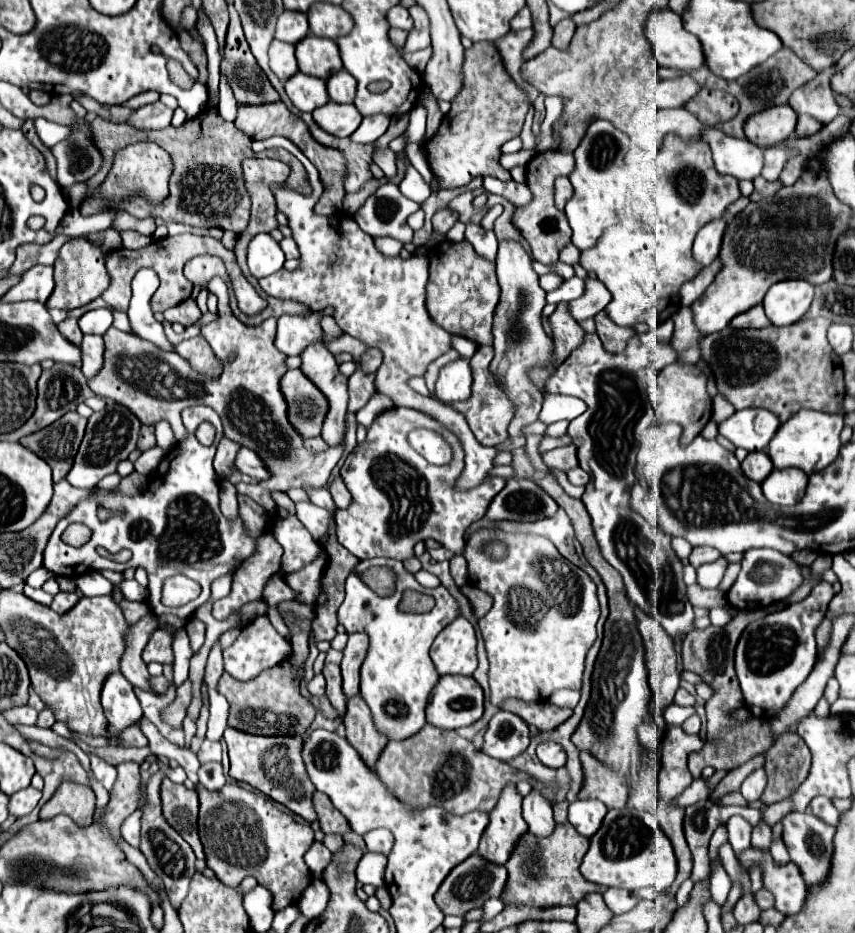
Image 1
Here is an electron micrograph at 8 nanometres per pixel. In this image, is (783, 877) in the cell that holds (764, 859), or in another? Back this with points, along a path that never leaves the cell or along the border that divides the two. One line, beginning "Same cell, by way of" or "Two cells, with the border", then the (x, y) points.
Same cell, by way of (771, 872)

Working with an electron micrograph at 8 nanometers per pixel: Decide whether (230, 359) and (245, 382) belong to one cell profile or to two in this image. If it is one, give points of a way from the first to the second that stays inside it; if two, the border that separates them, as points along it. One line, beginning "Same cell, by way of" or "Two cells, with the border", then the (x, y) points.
Same cell, by way of (231, 372)

